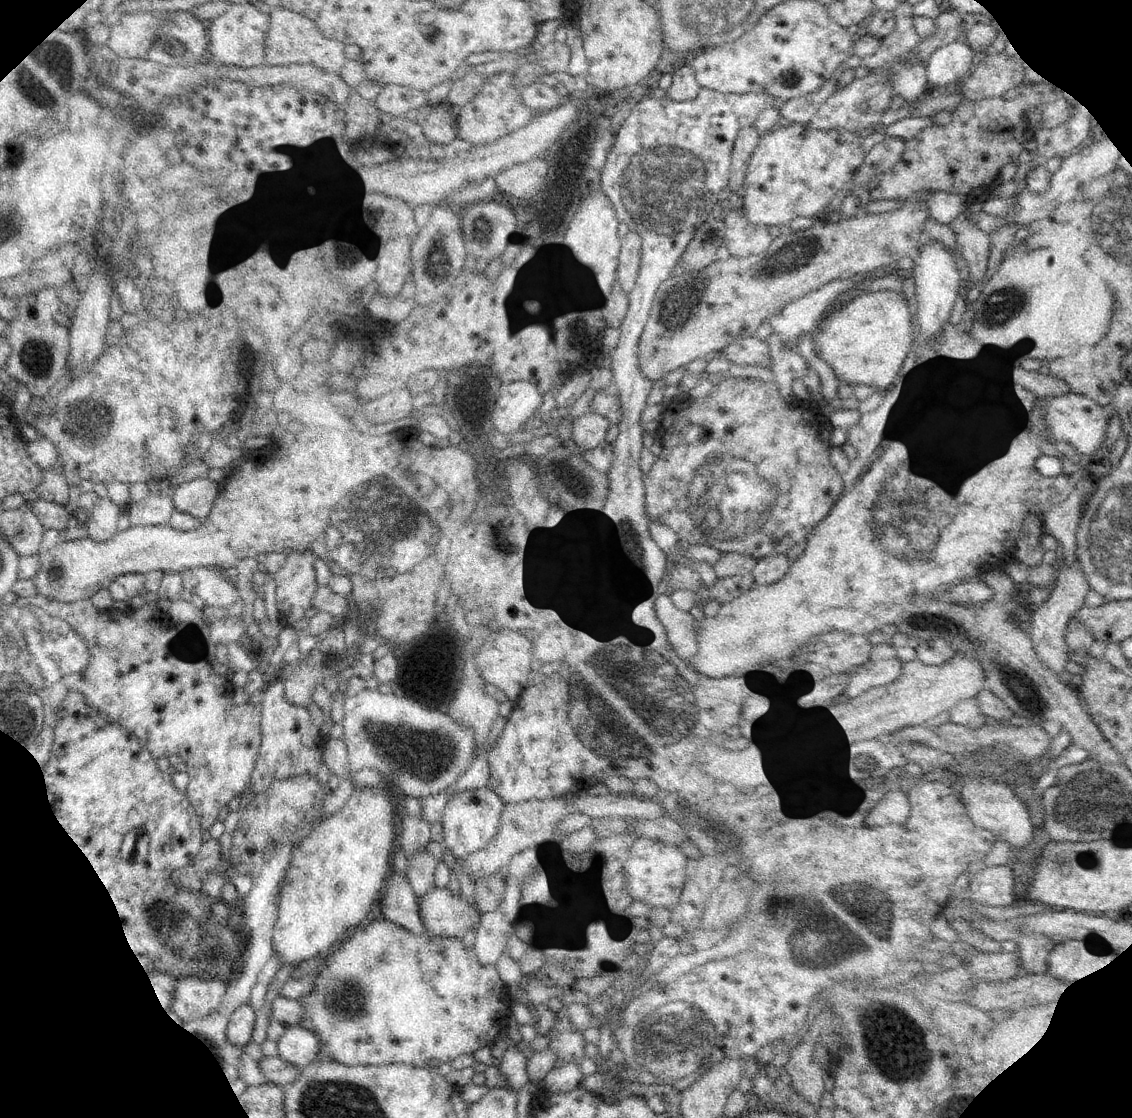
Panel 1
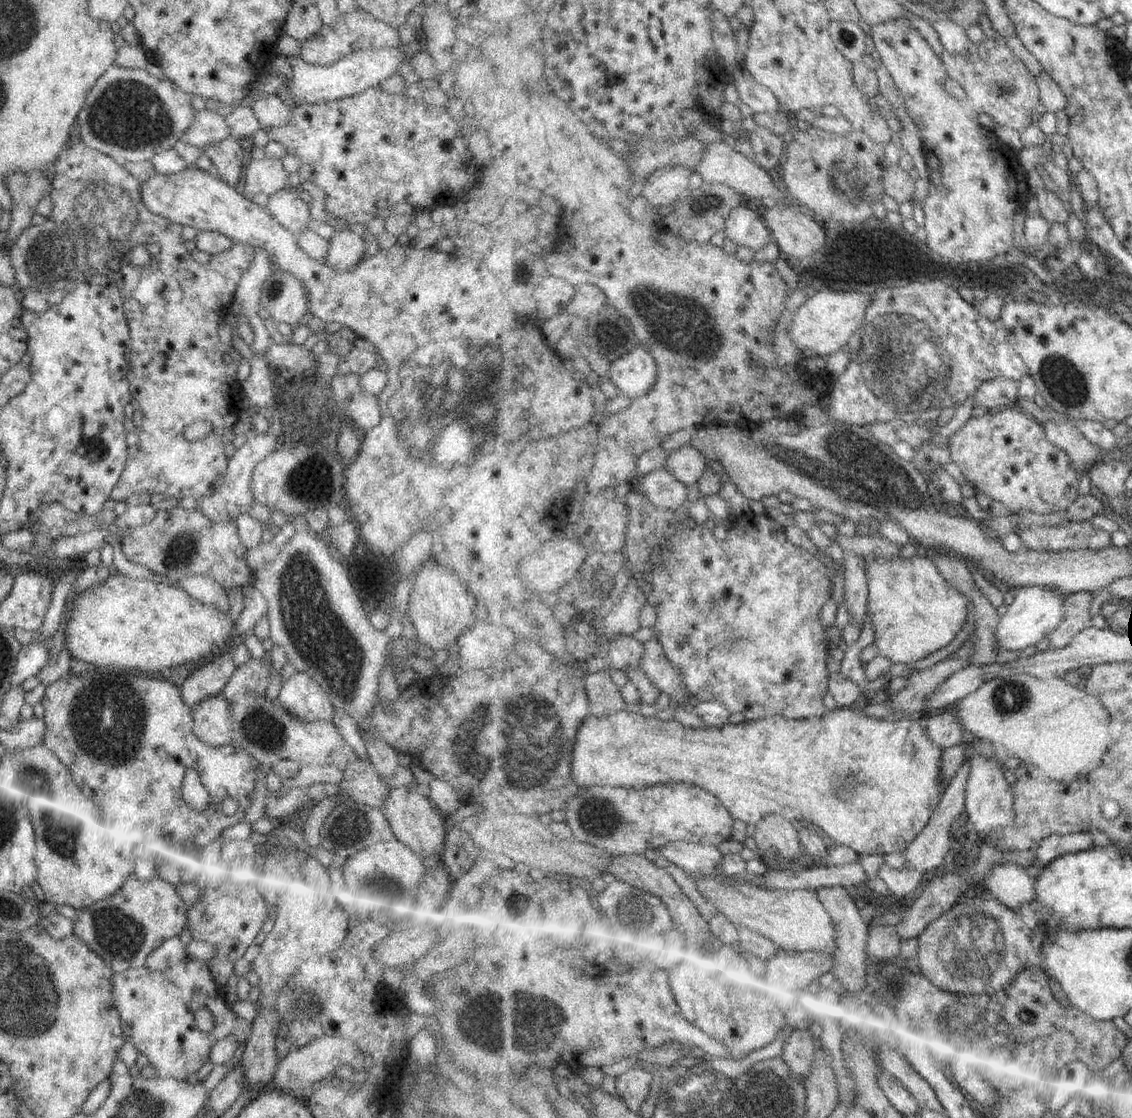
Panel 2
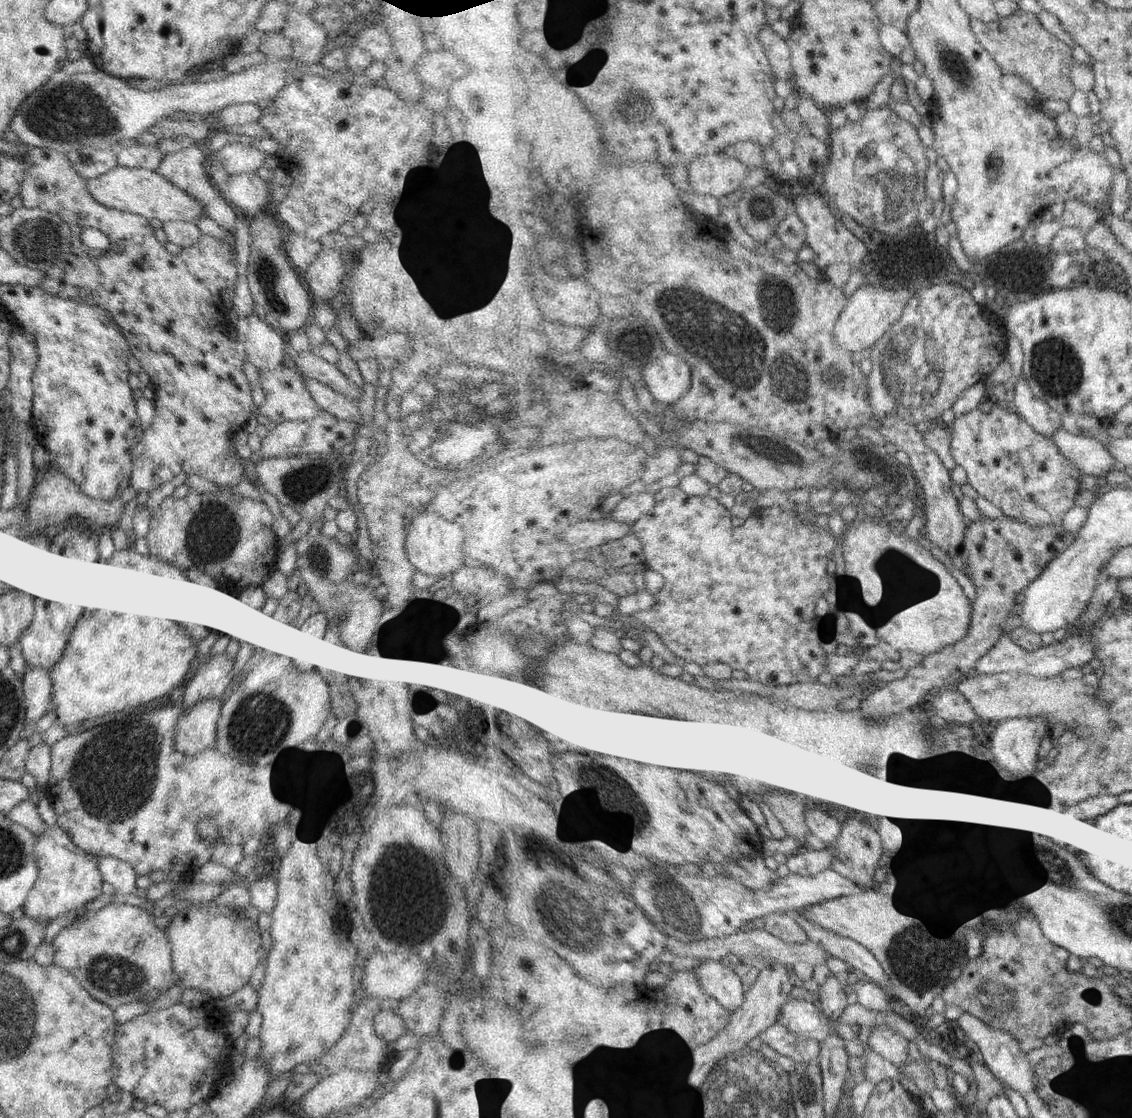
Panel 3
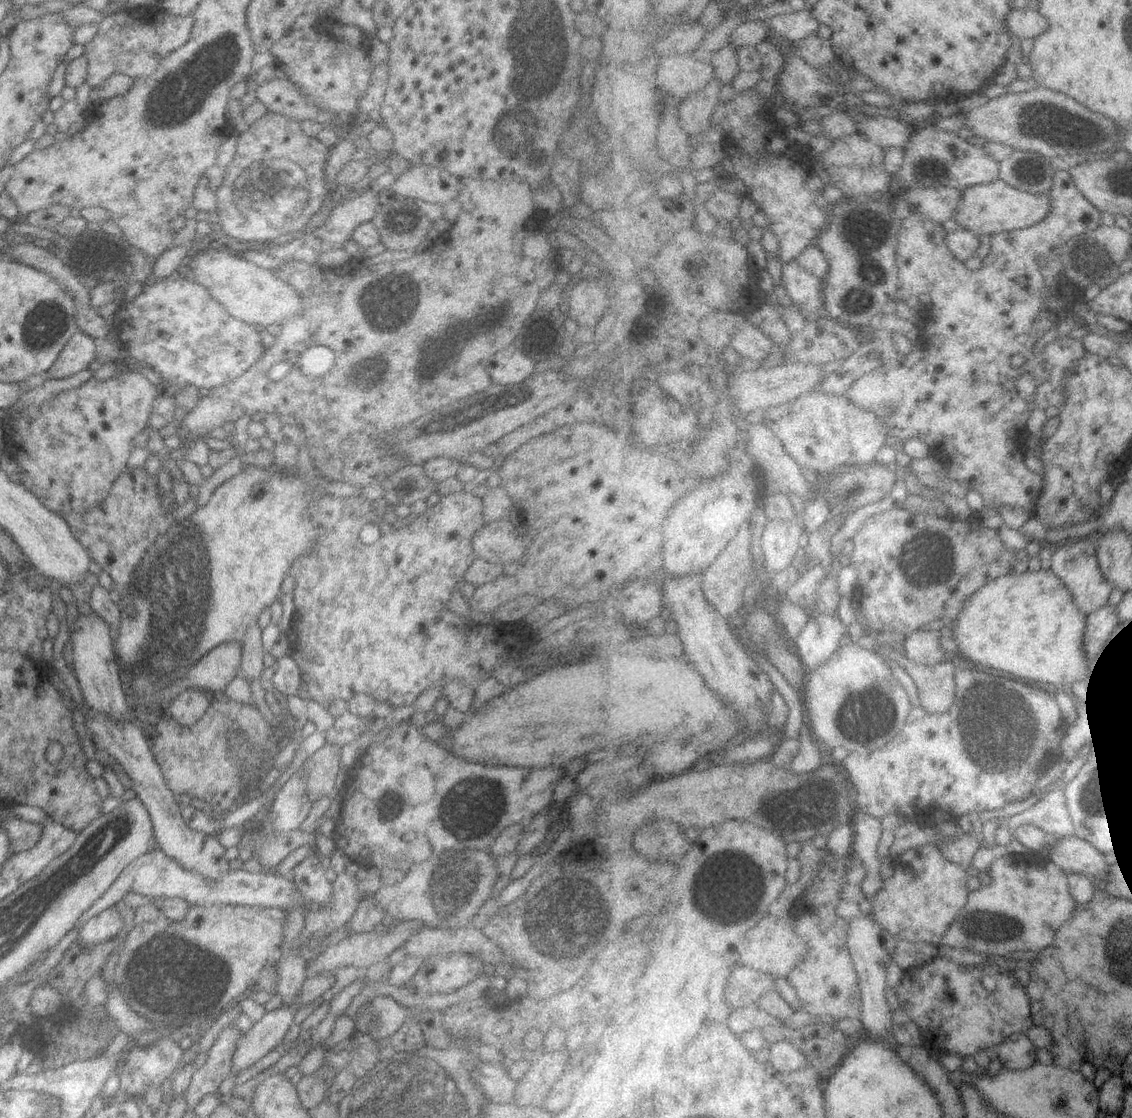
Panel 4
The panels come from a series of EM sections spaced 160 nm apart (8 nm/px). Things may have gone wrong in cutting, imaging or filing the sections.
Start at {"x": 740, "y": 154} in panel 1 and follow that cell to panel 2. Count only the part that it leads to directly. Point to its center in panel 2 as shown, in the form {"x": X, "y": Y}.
{"x": 1000, "y": 394}

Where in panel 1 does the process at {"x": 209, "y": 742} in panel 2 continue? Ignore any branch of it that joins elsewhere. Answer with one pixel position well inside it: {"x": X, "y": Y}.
{"x": 443, "y": 912}

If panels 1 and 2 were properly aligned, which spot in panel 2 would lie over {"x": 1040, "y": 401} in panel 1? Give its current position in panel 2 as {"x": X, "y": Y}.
{"x": 987, "y": 791}

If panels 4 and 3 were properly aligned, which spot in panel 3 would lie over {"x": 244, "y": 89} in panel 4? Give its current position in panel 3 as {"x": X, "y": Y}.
{"x": 916, "y": 78}

